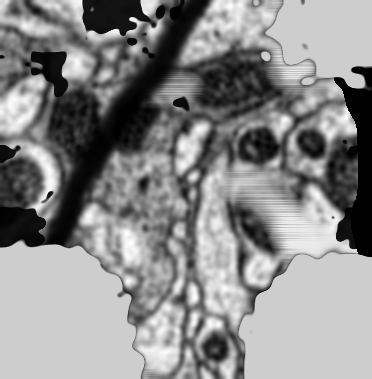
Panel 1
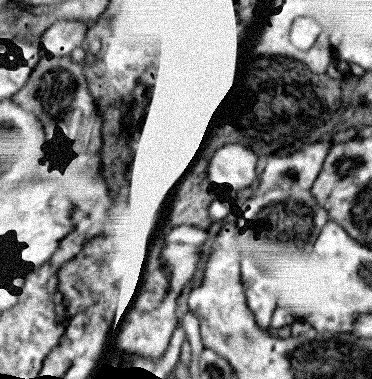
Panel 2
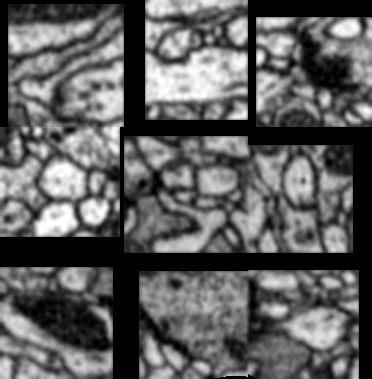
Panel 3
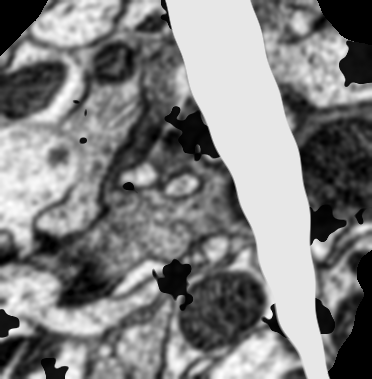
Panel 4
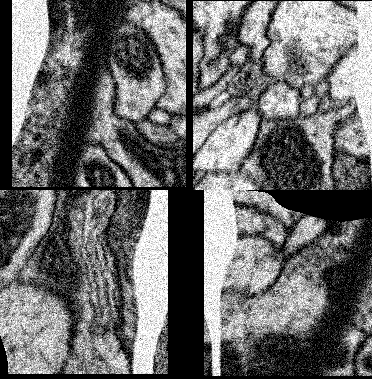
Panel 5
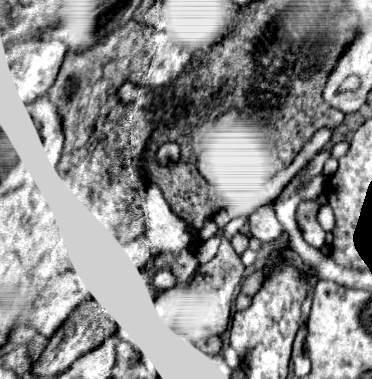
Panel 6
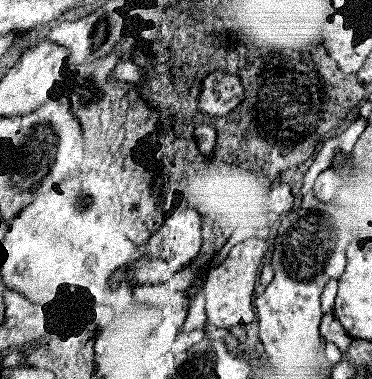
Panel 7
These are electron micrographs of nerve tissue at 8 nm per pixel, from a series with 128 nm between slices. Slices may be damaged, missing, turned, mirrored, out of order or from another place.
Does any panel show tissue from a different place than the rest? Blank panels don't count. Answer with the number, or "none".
3

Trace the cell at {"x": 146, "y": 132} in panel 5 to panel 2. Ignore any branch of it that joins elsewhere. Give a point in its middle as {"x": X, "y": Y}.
{"x": 284, "y": 317}

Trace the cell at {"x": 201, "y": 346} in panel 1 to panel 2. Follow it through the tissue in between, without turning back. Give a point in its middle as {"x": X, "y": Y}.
{"x": 216, "y": 378}

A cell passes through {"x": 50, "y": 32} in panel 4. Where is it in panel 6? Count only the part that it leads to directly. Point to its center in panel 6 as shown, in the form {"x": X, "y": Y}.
{"x": 29, "y": 69}

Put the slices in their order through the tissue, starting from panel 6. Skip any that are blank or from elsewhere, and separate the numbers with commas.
6, 7, 4, 2, 1, 5

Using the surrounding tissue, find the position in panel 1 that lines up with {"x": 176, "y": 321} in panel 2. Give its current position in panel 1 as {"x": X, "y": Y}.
{"x": 180, "y": 314}

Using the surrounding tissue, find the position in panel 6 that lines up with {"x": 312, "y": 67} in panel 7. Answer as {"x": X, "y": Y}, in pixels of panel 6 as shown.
{"x": 290, "y": 94}

